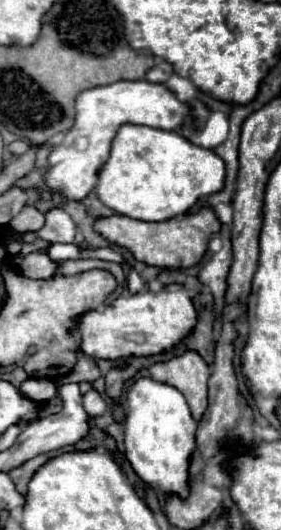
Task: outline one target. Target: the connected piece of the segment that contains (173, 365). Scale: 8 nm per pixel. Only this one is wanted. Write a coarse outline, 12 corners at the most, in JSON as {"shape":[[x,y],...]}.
{"shape":[[198,352],[156,362],[150,376],[188,400],[194,420],[208,406],[210,366]]}

